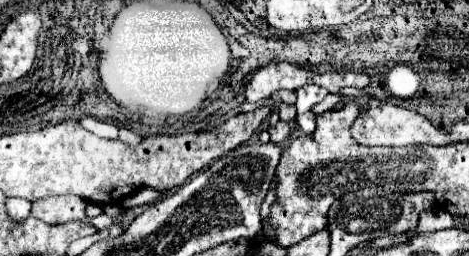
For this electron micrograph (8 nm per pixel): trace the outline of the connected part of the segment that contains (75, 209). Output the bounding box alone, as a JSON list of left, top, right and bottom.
[32,195,113,230]

